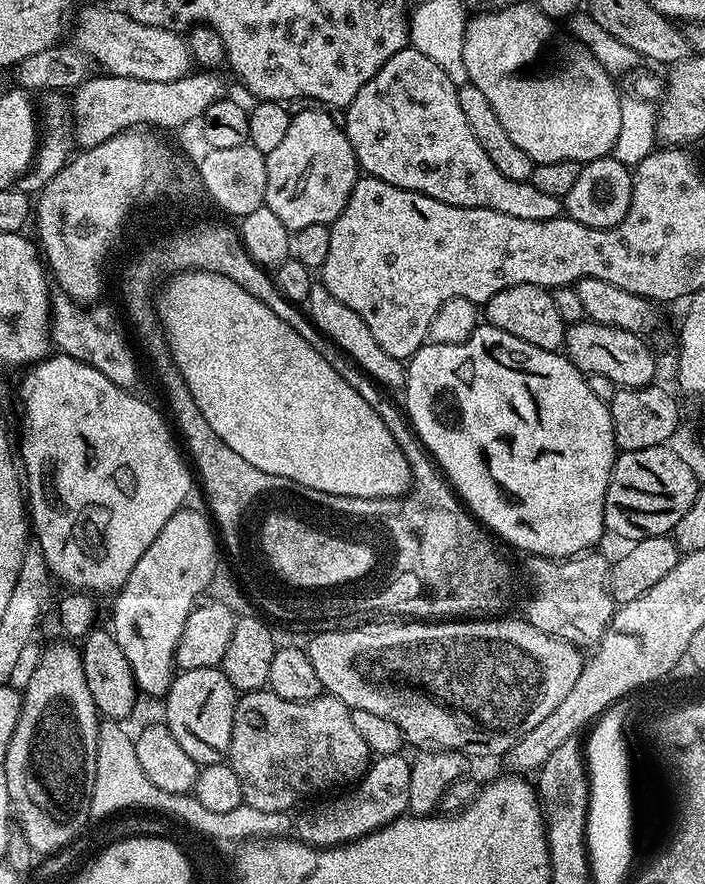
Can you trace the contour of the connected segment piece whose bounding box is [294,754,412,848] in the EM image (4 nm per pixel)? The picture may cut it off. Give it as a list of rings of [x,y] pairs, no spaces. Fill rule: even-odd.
[[[400,754],[375,757],[369,763],[364,779],[351,790],[337,795],[340,797],[329,804],[316,804],[313,808],[306,809],[300,817],[297,815],[294,820],[295,835],[313,848],[334,848],[349,844],[351,840],[361,840],[366,834],[377,832],[405,815],[410,798],[412,765],[402,757]]]

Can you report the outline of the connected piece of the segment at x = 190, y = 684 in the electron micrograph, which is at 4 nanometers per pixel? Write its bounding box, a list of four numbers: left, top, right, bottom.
[162,667,237,766]

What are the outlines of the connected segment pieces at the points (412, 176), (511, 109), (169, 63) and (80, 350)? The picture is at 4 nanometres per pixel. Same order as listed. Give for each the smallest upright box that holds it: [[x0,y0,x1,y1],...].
[[342,46,561,222],[463,3,622,166],[74,8,193,82],[50,294,137,389]]

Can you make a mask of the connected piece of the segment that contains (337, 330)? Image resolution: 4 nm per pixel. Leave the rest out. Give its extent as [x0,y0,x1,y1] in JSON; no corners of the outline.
[306,283,406,389]

